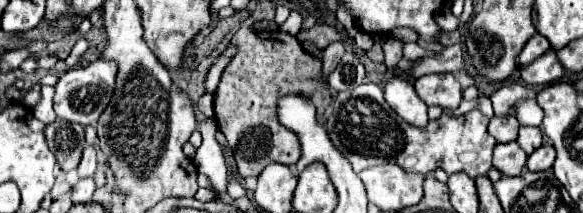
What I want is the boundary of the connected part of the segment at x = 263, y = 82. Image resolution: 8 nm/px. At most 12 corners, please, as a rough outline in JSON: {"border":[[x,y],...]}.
{"border":[[239,30],[215,120],[241,178],[295,164],[275,116],[299,92],[323,118],[321,60],[295,36]]}

